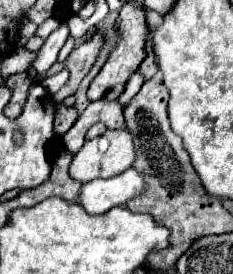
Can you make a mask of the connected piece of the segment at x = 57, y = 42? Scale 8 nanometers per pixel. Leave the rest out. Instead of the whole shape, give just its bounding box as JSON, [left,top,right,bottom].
[30,24,68,74]

